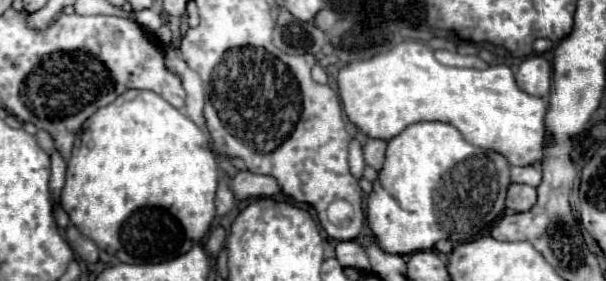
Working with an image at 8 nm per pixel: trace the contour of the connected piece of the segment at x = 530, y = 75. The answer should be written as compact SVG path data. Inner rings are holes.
M528 57L520 63L518 73L514 75L518 81L518 87L524 93L530 93L534 97L548 97L550 93L550 63L540 57Z

